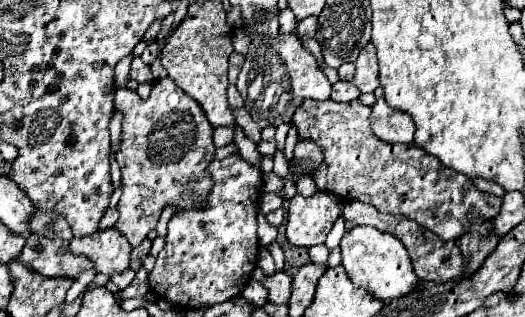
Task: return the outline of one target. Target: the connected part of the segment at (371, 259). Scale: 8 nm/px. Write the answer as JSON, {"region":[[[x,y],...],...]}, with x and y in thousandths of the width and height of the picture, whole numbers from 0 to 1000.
{"region":[[[676,713],[672,726],[657,732],[650,751],[650,808],[653,808],[653,845],[665,864],[669,890],[695,921],[703,921],[718,946],[749,946],[783,927],[787,915],[802,909],[802,883],[790,871],[790,852],[783,839],[783,814],[775,801],[775,782],[749,751],[737,732],[722,732],[707,713]]]}

